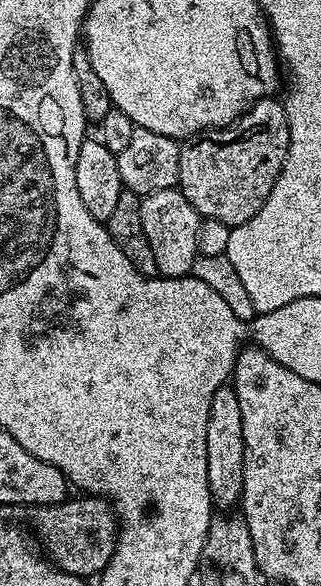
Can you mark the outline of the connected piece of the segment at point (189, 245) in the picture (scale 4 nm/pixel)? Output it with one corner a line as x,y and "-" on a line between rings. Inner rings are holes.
176,187
143,196
140,204
142,229
146,229
146,241
150,241
154,261
158,261
159,274
165,279
180,279
183,275
189,274
198,256
196,247
202,216

